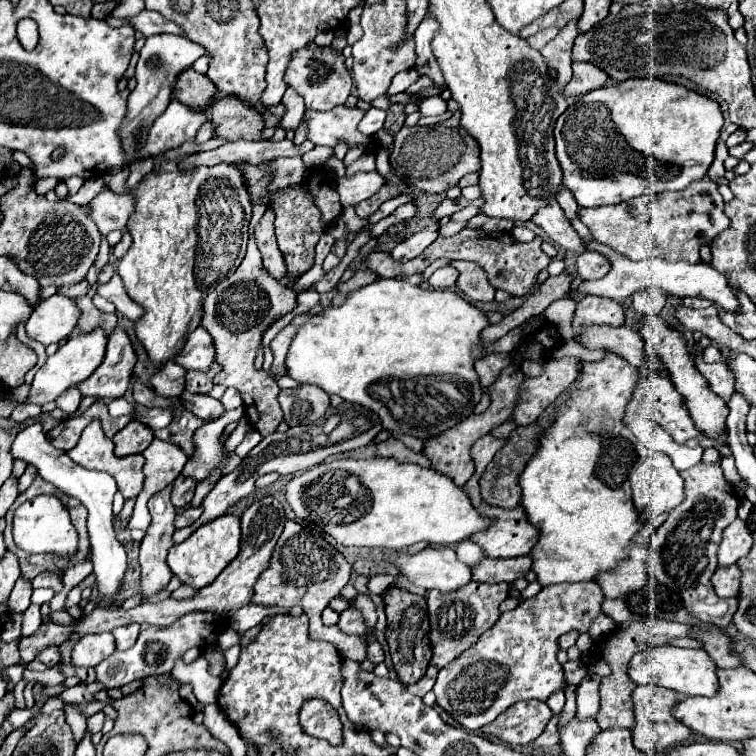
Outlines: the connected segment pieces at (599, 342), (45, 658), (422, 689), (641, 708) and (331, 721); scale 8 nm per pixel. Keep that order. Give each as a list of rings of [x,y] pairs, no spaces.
[[[607,325],[588,326],[581,334],[579,342],[588,349],[617,352],[635,368],[645,364],[643,338],[639,336],[639,332],[627,326],[619,326],[619,328],[611,328]]]
[[[49,646],[47,650],[43,650],[43,652],[39,652],[39,654],[37,654],[37,660],[39,660],[39,662],[43,662],[43,664],[47,664],[47,666],[51,668],[51,666],[55,666],[55,664],[59,664],[59,662],[61,662],[61,652],[59,652],[59,648]]]
[[[429,666],[429,668],[427,668],[427,672],[425,672],[425,676],[423,676],[419,682],[415,682],[415,684],[407,686],[407,690],[409,690],[411,694],[415,694],[415,696],[423,698],[423,696],[425,696],[425,694],[427,694],[427,692],[433,688],[437,674],[439,674],[439,668],[435,668],[435,666]]]
[[[647,684],[647,686],[637,686],[635,692],[631,694],[631,700],[633,700],[633,712],[635,712],[635,726],[631,728],[631,734],[637,750],[645,754],[655,754],[655,752],[659,754],[683,744],[689,738],[691,730],[671,716],[671,708],[679,702],[677,692]]]
[[[311,698],[303,702],[301,712],[299,712],[299,724],[303,732],[313,738],[321,738],[331,744],[343,742],[339,714],[333,710],[329,702],[321,698]]]

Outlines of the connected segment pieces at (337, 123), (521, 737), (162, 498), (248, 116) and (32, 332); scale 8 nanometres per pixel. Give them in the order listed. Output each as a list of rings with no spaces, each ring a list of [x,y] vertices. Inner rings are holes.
[[[335,106],[327,112],[307,110],[303,120],[307,122],[307,140],[335,148],[341,140],[347,140],[349,146],[365,144],[367,152],[377,152],[379,144],[375,136],[365,136],[357,130],[359,120],[365,112],[347,106]]]
[[[521,700],[509,706],[499,718],[483,726],[483,734],[491,734],[507,744],[529,744],[533,742],[551,720],[553,712],[541,700]]]
[[[167,486],[167,488],[161,490],[161,492],[157,492],[157,494],[149,500],[149,512],[151,512],[153,522],[151,522],[149,532],[147,532],[147,536],[143,538],[141,550],[139,550],[139,564],[141,564],[141,594],[143,594],[145,598],[151,598],[151,596],[159,594],[161,590],[165,590],[165,586],[169,584],[169,580],[171,580],[171,576],[173,576],[171,570],[169,570],[169,566],[167,566],[167,562],[165,562],[167,552],[169,552],[169,548],[173,546],[171,536],[173,536],[173,532],[175,532],[175,528],[173,528],[175,508],[173,508],[173,504],[171,504],[171,500],[169,500],[169,492],[171,492],[171,486]]]
[[[221,96],[209,108],[211,120],[215,126],[215,134],[227,140],[261,140],[263,118],[257,110],[245,108],[233,96]]]
[[[55,294],[31,312],[31,318],[25,322],[25,332],[31,340],[49,346],[51,342],[59,342],[73,332],[77,326],[79,308],[75,306],[73,298],[63,294]]]

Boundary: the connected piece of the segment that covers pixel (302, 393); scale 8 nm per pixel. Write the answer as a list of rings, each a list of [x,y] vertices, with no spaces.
[[[303,384],[291,390],[281,390],[279,404],[289,426],[315,424],[325,416],[325,410],[329,408],[329,396],[319,386]]]

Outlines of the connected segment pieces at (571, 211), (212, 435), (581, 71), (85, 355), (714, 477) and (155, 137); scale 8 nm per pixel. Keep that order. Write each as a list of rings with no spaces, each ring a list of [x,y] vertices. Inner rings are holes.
[[[561,186],[559,188],[559,194],[557,194],[557,202],[559,202],[559,206],[565,210],[565,216],[571,220],[575,214],[577,214],[577,202],[575,202],[575,198],[573,198],[573,194],[569,192],[569,190],[565,190],[565,186]]]
[[[245,407],[229,410],[225,416],[217,418],[215,422],[211,424],[205,424],[203,428],[197,430],[195,434],[195,444],[197,444],[197,450],[194,455],[187,461],[182,476],[195,478],[200,481],[207,478],[209,474],[213,474],[215,468],[221,470],[221,476],[223,474],[229,474],[229,470],[237,468],[241,464],[241,458],[235,456],[233,452],[229,454],[225,450],[225,446],[219,442],[223,430],[231,424],[231,422],[237,422],[239,418],[245,416]],[[203,466],[203,470],[201,470]]]
[[[575,62],[573,80],[567,84],[565,94],[571,94],[571,96],[587,94],[595,88],[601,88],[605,82],[607,82],[607,74],[603,74],[603,70],[599,70],[597,66],[587,62]]]
[[[95,328],[93,332],[69,338],[67,344],[59,346],[59,350],[53,356],[49,356],[47,362],[37,370],[37,374],[33,378],[33,386],[31,386],[31,394],[29,394],[27,404],[35,402],[35,404],[43,406],[45,402],[53,402],[69,386],[75,386],[75,384],[87,380],[99,368],[99,364],[103,362],[105,350],[107,350],[107,334],[101,328]]]
[[[699,462],[681,472],[685,482],[685,500],[667,514],[667,520],[653,530],[647,544],[647,574],[653,582],[659,582],[673,592],[679,592],[685,610],[701,620],[727,630],[733,614],[737,612],[737,598],[719,598],[711,586],[711,576],[717,568],[717,548],[721,532],[737,518],[739,496],[723,476],[717,464]]]
[[[173,100],[165,114],[161,114],[151,126],[149,140],[139,152],[139,158],[155,158],[171,148],[179,148],[187,140],[193,140],[205,120],[205,112],[195,112],[179,100]]]

